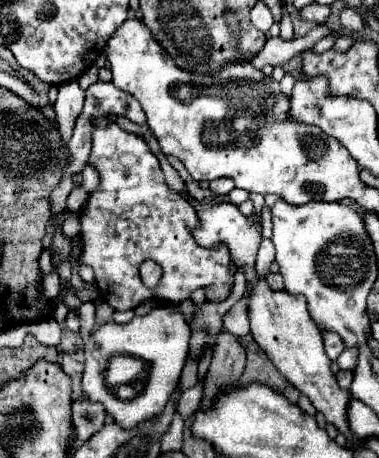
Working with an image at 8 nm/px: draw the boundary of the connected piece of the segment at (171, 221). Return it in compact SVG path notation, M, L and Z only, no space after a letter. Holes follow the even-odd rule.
M118 124L96 128L90 164L98 170L102 182L80 214L80 264L94 268L104 302L114 310L128 310L150 298L178 304L200 286L208 288L206 298L212 302L230 294L232 276L228 274L230 254L226 246L202 248L194 240L194 228L198 228L200 220L192 204L166 184L158 158L140 136L122 130ZM144 260L154 260L164 270L156 288L146 288L140 282L138 268Z

